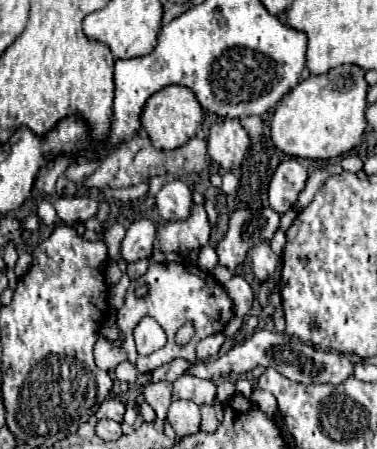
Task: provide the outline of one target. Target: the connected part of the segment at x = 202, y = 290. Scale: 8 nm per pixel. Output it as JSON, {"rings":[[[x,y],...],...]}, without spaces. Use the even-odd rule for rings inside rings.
{"rings":[[[150,262],[148,272],[144,276],[140,276],[138,280],[130,282],[130,286],[126,290],[124,306],[118,310],[116,326],[122,332],[122,342],[118,346],[114,346],[106,336],[100,336],[96,346],[94,346],[96,366],[100,370],[112,372],[120,362],[130,362],[130,364],[136,366],[140,376],[146,376],[146,374],[152,374],[156,368],[164,366],[166,362],[178,358],[178,356],[182,356],[182,358],[186,358],[190,362],[196,362],[196,344],[202,338],[206,338],[206,336],[210,336],[214,332],[222,332],[230,318],[232,318],[232,300],[228,298],[226,290],[222,288],[222,284],[218,284],[212,276],[202,272],[198,266],[188,264],[188,262]],[[140,286],[148,286],[148,294],[146,296],[136,296],[136,288],[140,288]],[[144,316],[152,316],[164,328],[164,332],[168,336],[166,346],[156,350],[156,352],[152,352],[152,354],[148,354],[148,356],[140,356],[136,352],[134,338],[132,338],[132,330],[136,328],[136,324]],[[188,320],[194,322],[196,334],[184,348],[180,348],[174,342],[174,334]]]}

